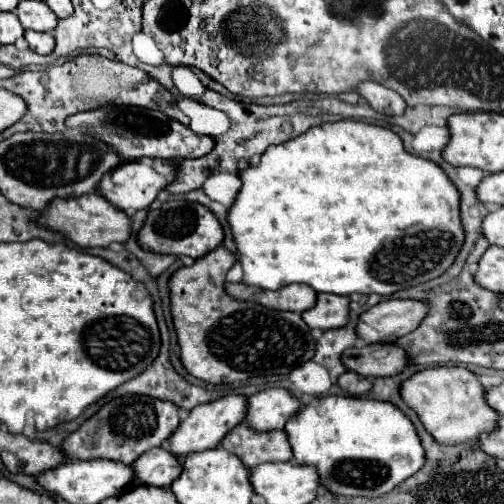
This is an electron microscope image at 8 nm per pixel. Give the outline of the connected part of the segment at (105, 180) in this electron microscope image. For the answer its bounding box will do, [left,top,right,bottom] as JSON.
[96,159,174,213]

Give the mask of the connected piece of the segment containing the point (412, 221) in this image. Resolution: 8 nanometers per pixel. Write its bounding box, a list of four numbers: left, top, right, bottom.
[228,119,464,295]

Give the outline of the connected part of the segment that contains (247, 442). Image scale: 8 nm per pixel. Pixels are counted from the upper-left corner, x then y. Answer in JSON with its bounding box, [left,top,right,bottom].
[220,421,292,469]

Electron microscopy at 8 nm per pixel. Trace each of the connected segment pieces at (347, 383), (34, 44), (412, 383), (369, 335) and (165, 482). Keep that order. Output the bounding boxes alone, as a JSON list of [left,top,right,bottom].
[[338,371,372,397],[24,31,56,55],[400,367,496,445],[356,299,426,343],[132,447,182,487]]

